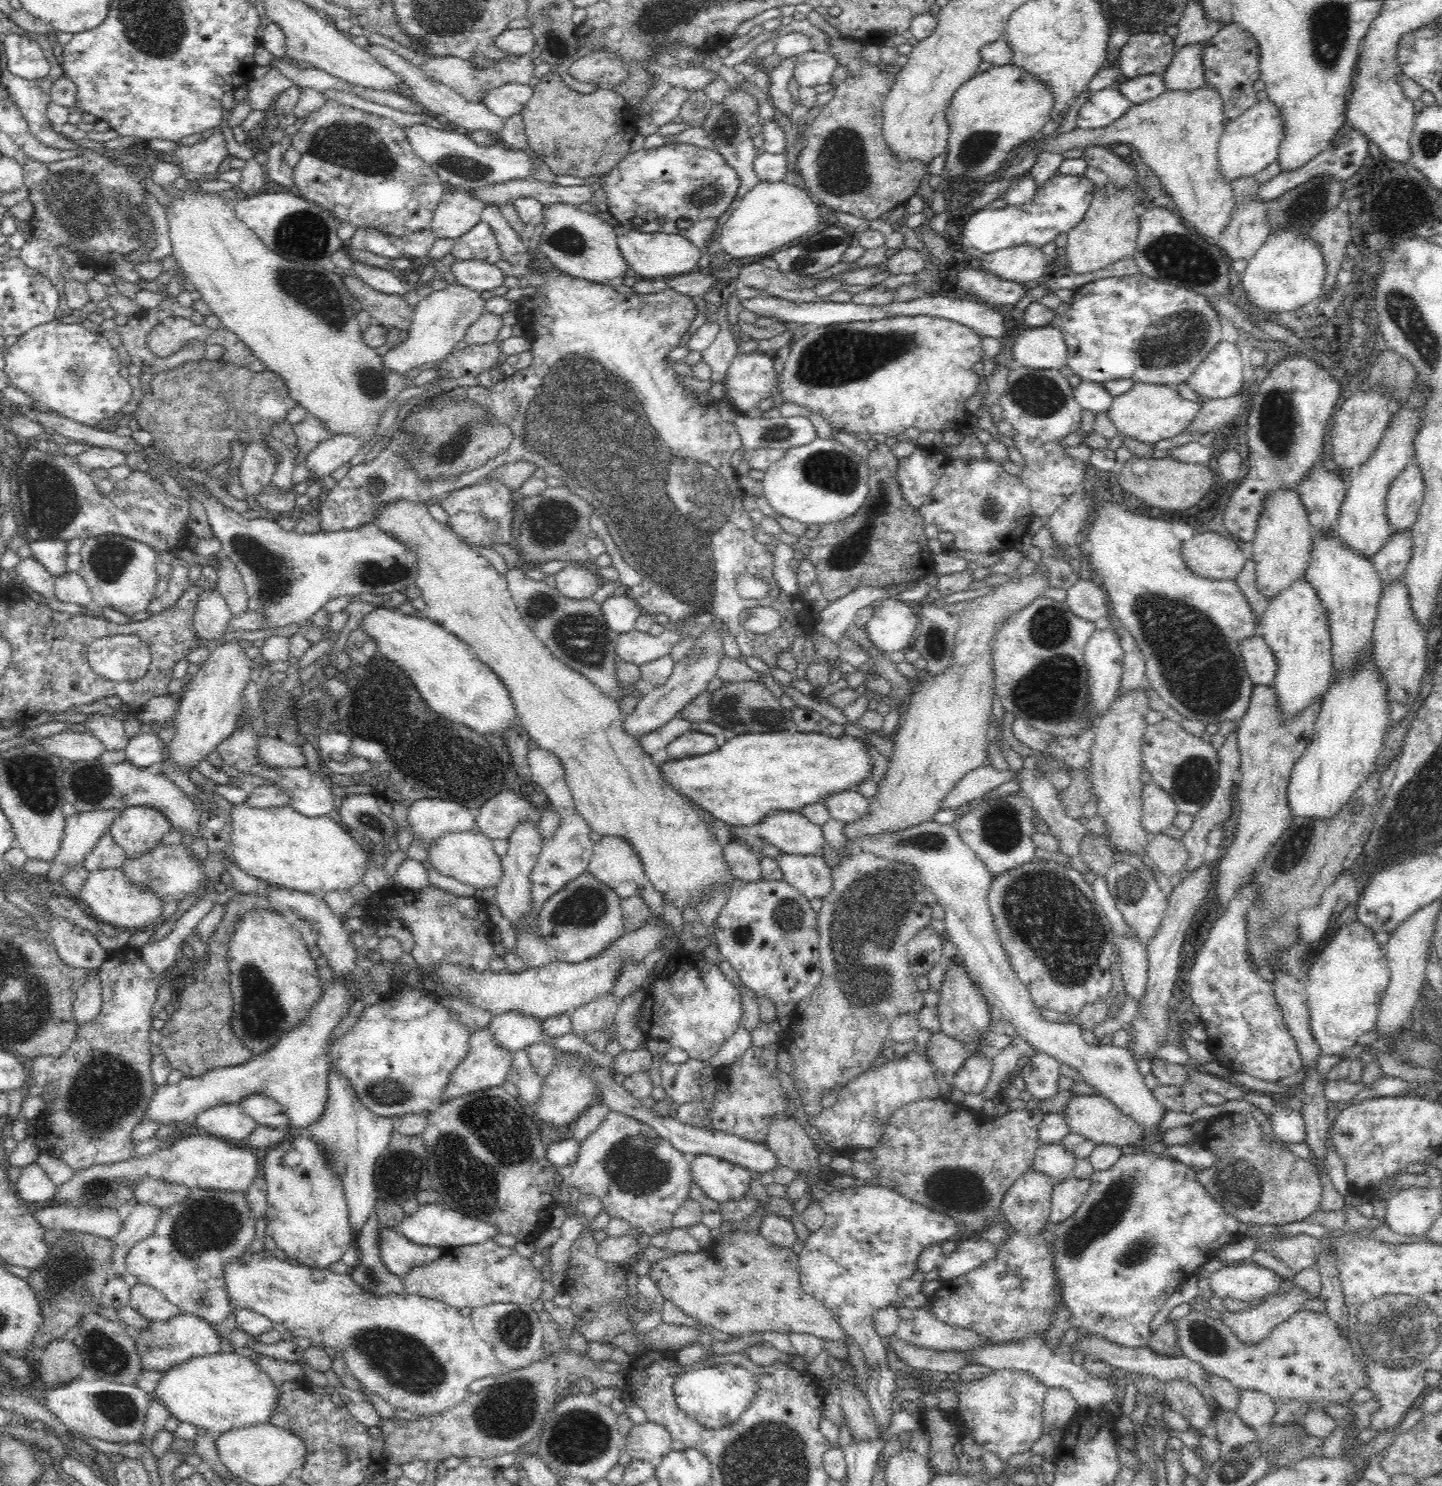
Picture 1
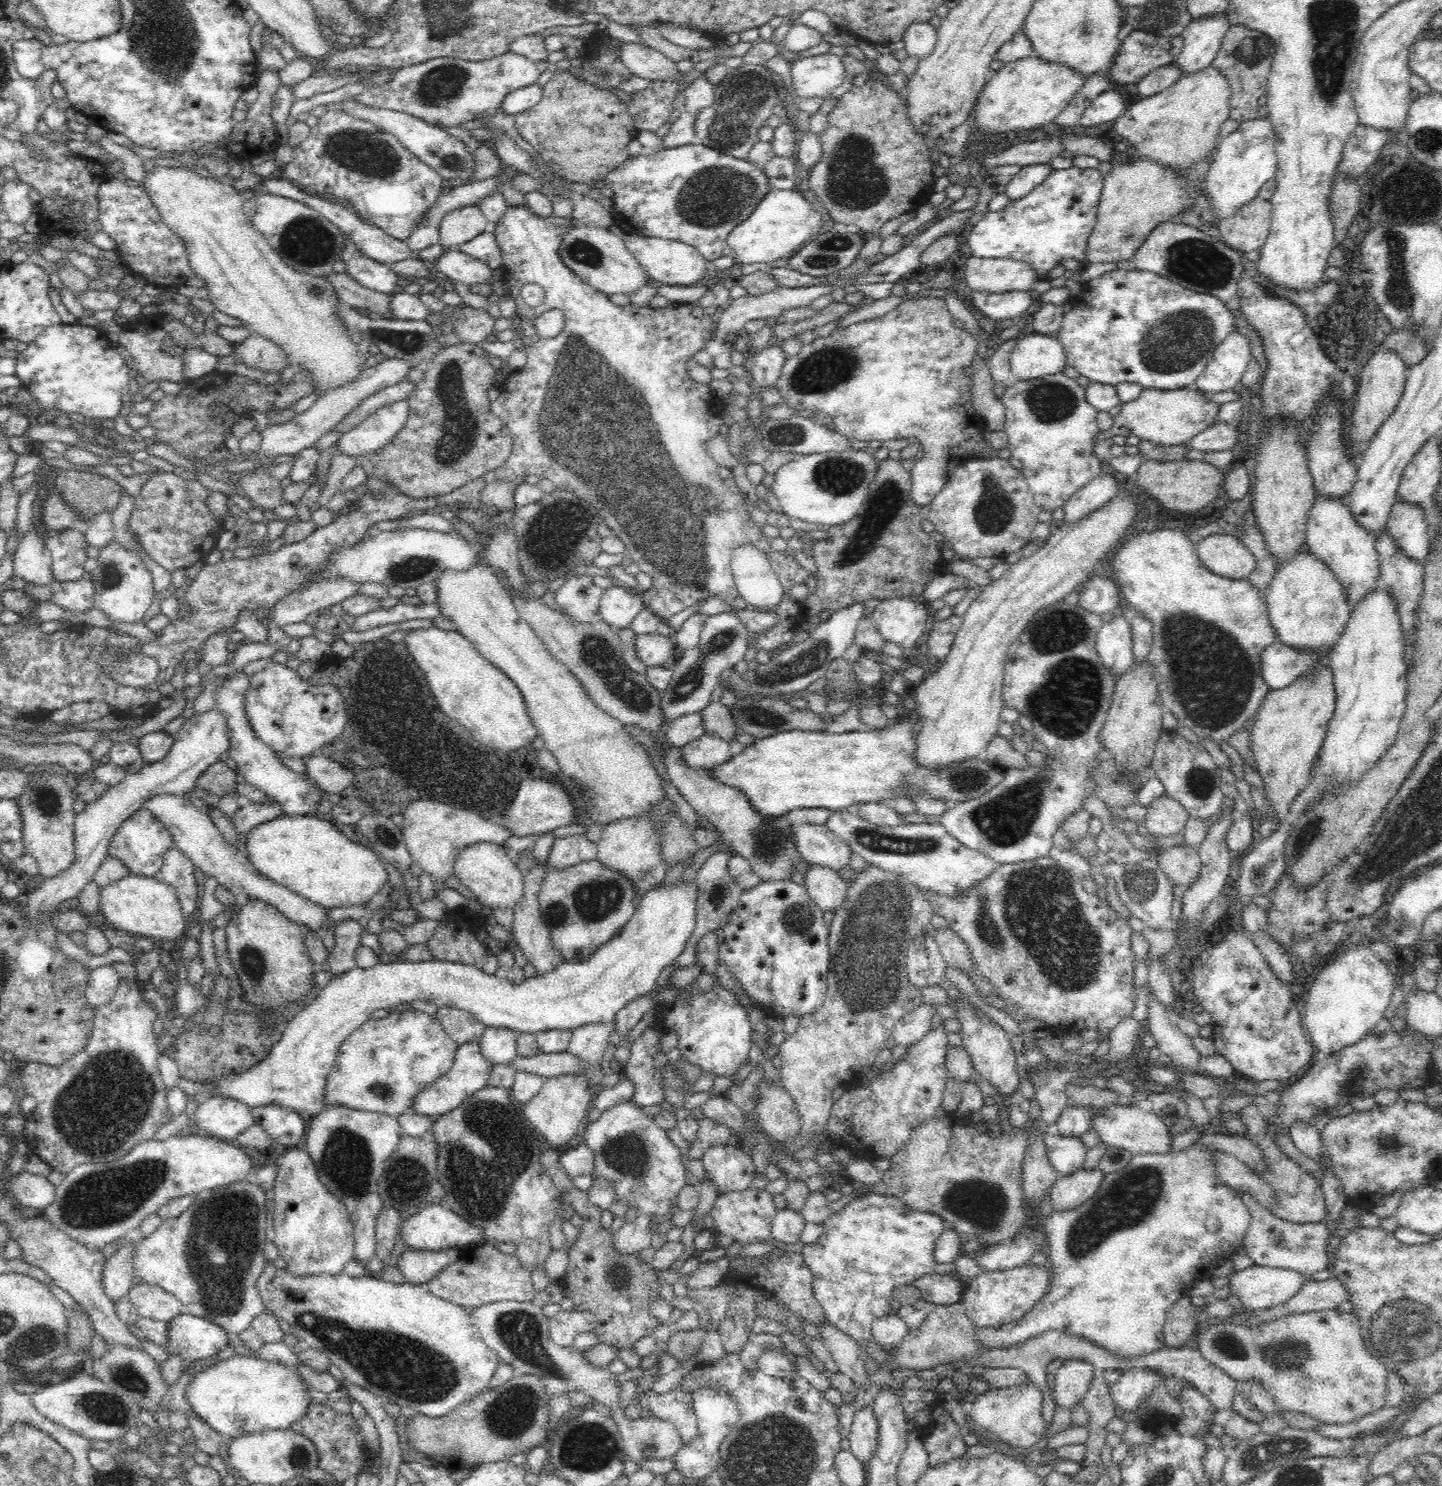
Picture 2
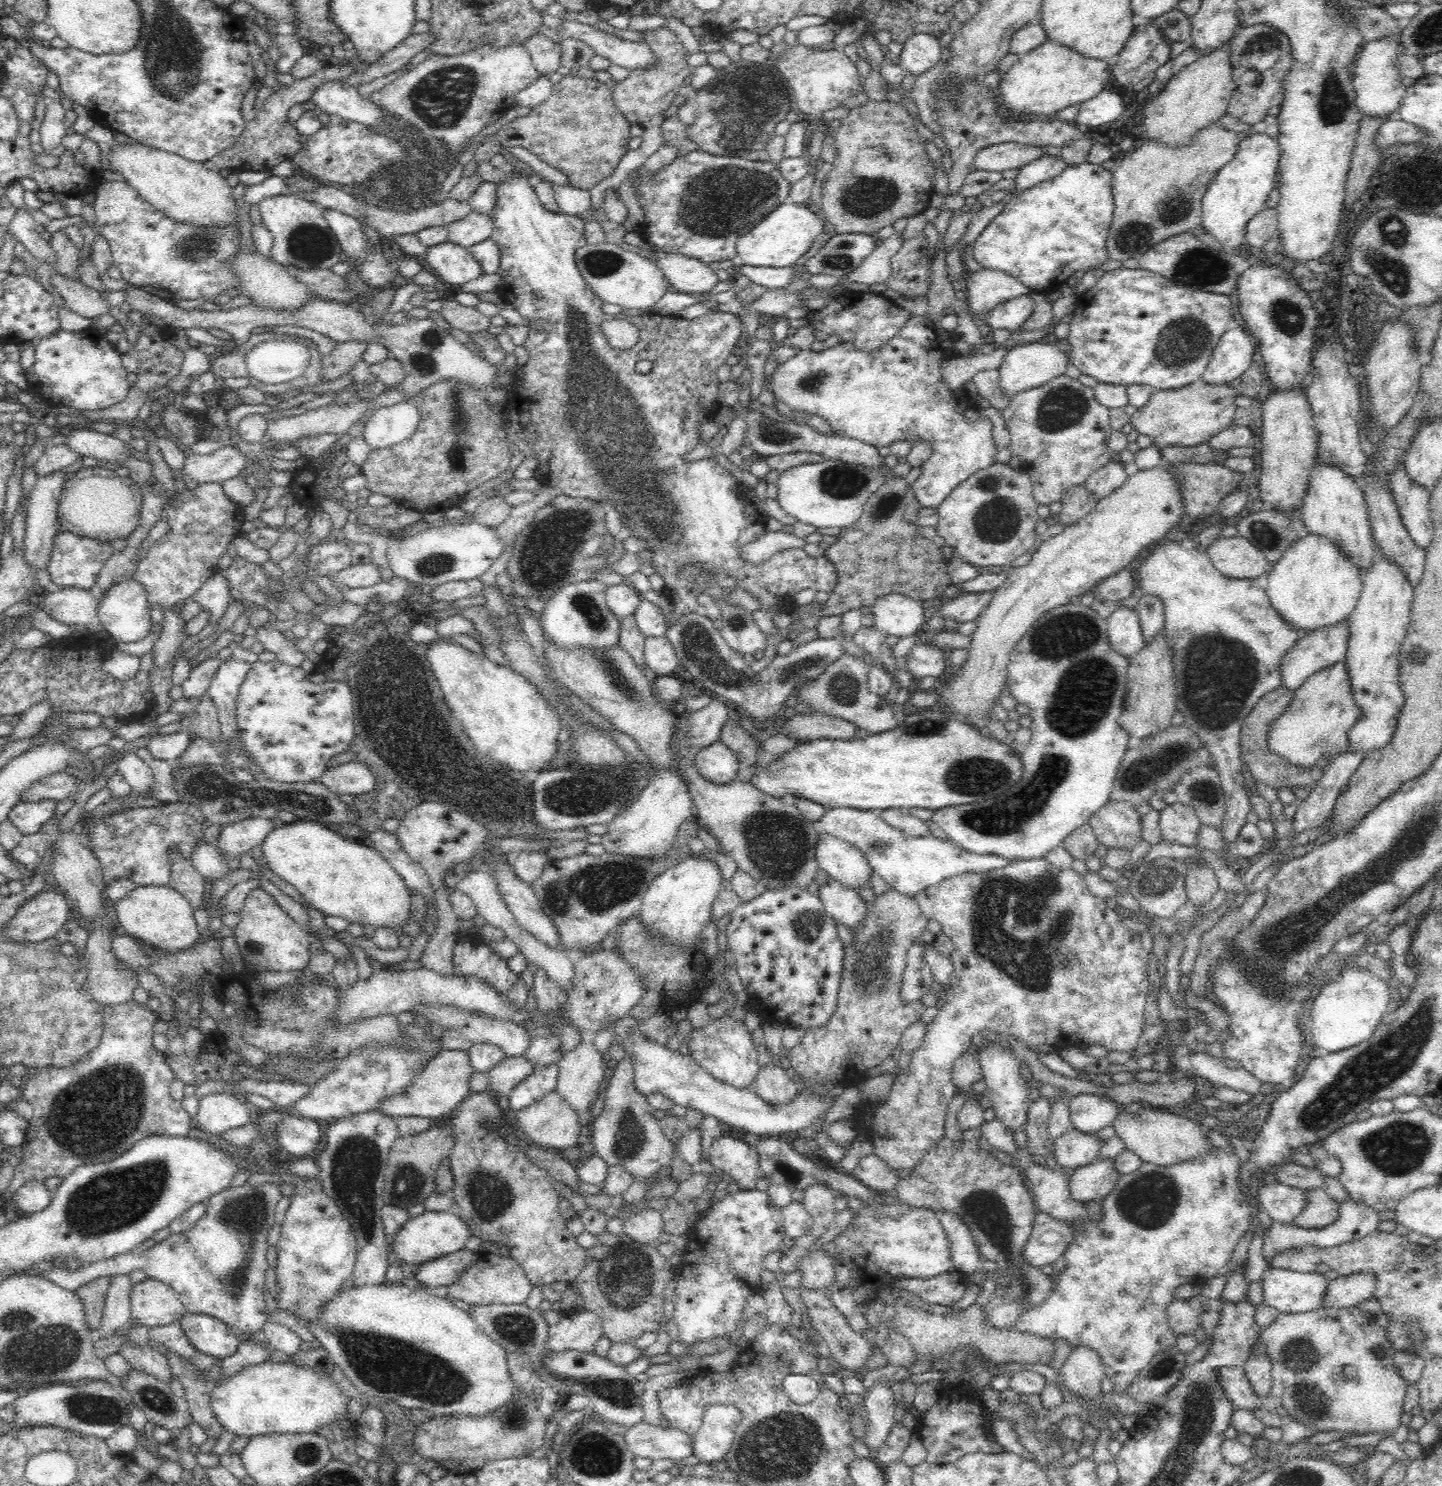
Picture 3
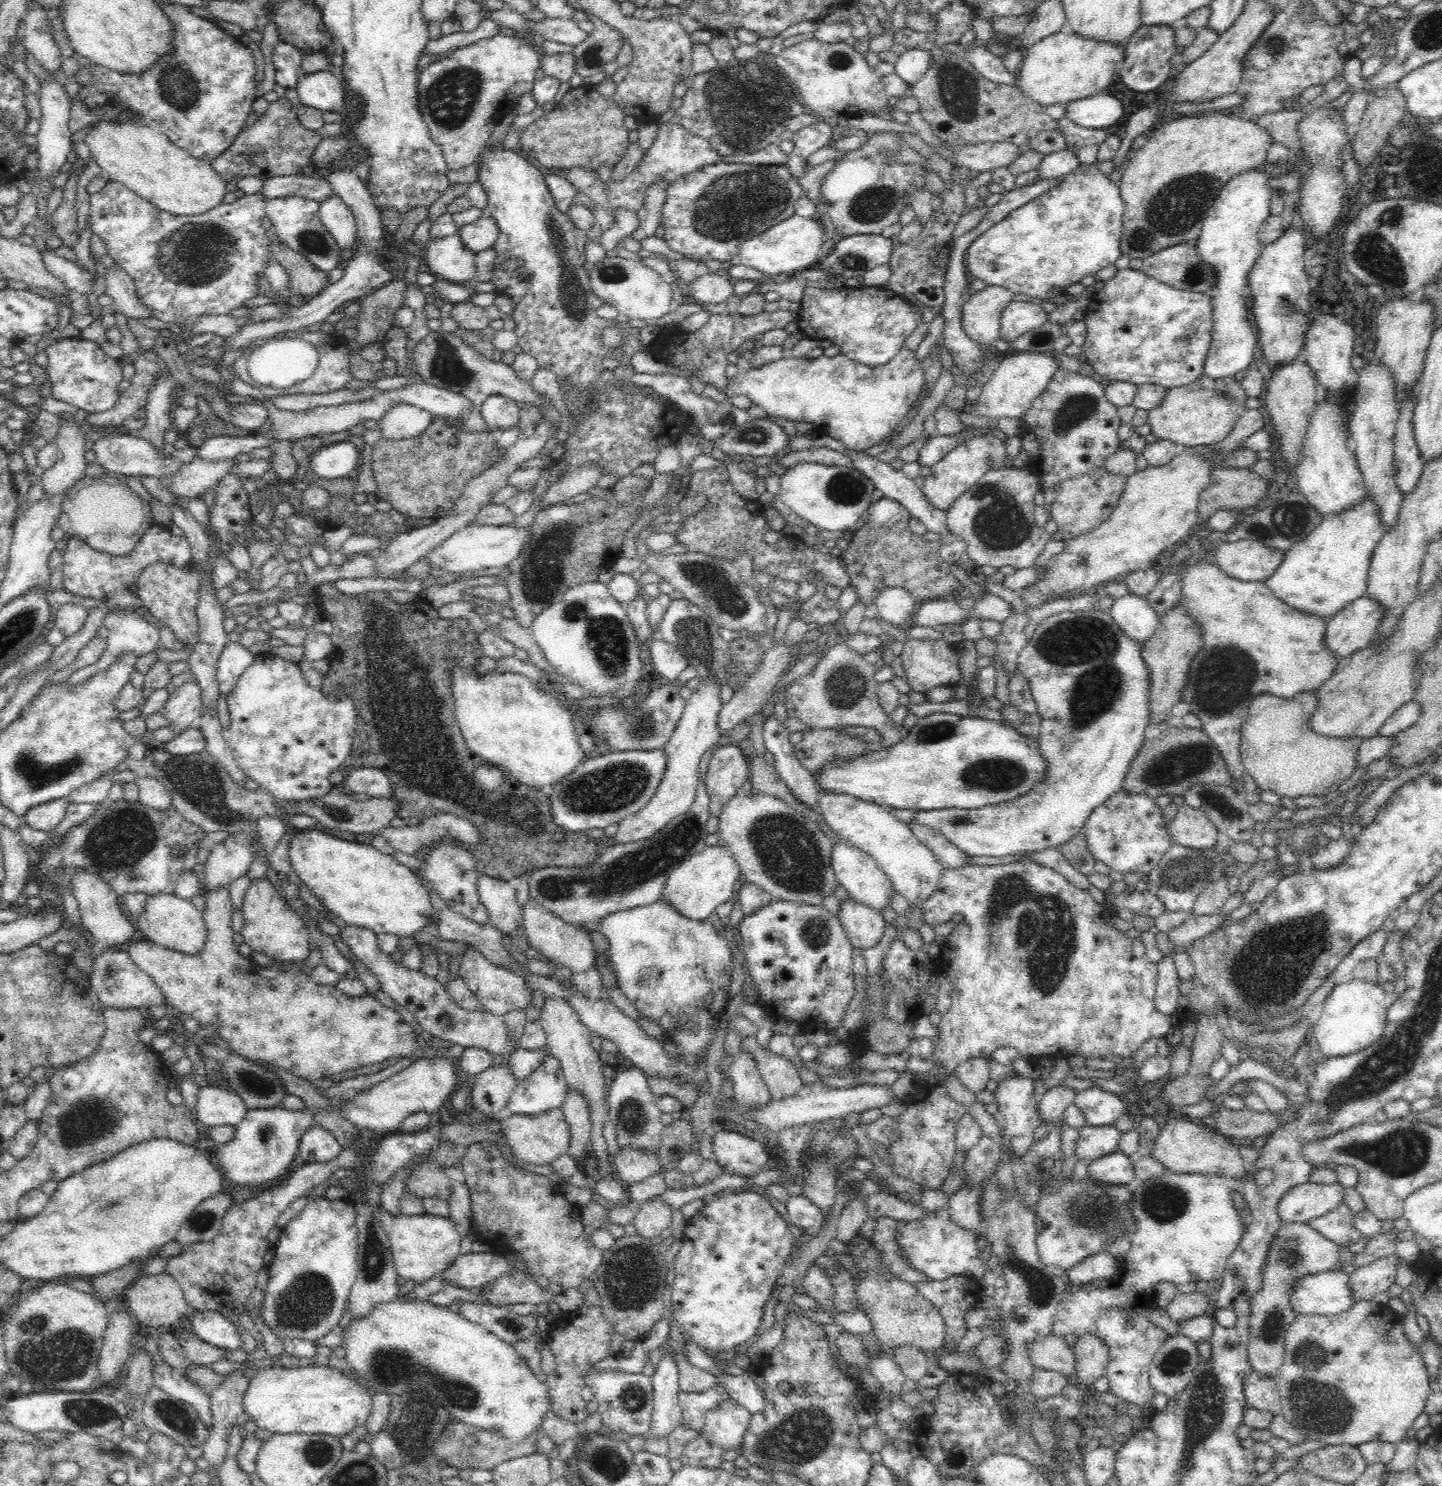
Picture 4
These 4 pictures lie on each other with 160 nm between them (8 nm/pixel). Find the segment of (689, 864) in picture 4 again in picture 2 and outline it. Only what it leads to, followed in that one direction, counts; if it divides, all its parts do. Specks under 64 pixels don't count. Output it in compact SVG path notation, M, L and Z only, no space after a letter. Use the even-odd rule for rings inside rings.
M680 878L675 883L660 884L644 890L636 910L625 927L606 944L602 944L586 960L568 960L545 977L536 975L516 985L504 974L492 975L479 968L446 968L446 966L412 966L412 961L378 963L372 967L356 967L340 976L332 976L329 983L318 989L317 998L297 1014L288 1024L282 1038L272 1047L266 1060L240 1076L222 1076L213 1082L218 1095L238 1100L248 1107L280 1106L308 1117L314 1117L323 1108L326 1080L334 1067L342 1043L357 1028L372 1019L376 1010L389 1010L400 1004L425 1000L438 1008L450 1007L470 1013L485 1027L512 1029L514 1032L536 1034L551 1030L572 1032L589 1024L614 1023L622 1009L654 991L662 970L672 966L682 954L694 932L698 914L698 885Z

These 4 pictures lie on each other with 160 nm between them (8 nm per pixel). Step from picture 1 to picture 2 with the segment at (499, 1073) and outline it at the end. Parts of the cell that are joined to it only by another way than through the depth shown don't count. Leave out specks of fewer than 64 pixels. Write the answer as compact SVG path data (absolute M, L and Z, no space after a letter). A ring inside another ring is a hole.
M478 1042L463 1044L456 1048L454 1063L449 1072L438 1078L432 1085L425 1087L411 1103L408 1112L436 1119L446 1116L459 1108L468 1098L474 1096L482 1088L487 1087L489 1072L493 1068L480 1053Z

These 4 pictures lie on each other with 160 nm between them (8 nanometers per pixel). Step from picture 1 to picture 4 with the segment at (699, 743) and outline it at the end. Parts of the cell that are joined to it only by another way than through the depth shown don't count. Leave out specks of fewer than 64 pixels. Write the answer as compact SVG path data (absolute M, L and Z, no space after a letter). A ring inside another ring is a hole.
M724 745L714 751L710 759L705 788L709 794L710 816L720 816L749 778L746 750L735 745Z

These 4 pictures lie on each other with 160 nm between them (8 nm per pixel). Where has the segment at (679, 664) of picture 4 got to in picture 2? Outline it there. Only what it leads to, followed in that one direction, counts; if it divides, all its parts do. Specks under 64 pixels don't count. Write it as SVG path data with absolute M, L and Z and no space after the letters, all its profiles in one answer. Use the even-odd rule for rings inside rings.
M649 633L636 638L638 657L647 668L662 667L674 655L675 650L674 642L659 633Z

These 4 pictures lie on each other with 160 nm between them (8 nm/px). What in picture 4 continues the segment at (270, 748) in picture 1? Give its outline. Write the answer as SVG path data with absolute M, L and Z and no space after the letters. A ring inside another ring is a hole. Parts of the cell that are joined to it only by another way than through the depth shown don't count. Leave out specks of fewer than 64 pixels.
M376 768L352 769L346 781L334 789L345 790L354 794L368 794L372 798L391 797L393 786L388 775L383 770Z

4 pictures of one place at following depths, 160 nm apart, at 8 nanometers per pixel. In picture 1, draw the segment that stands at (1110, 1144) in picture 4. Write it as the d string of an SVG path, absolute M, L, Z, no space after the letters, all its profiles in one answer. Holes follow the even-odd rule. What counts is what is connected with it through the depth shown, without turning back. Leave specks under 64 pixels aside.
M1051 1143L1040 1146L1032 1167L1038 1172L1047 1174L1056 1185L1073 1176L1077 1160L1076 1155L1061 1143Z

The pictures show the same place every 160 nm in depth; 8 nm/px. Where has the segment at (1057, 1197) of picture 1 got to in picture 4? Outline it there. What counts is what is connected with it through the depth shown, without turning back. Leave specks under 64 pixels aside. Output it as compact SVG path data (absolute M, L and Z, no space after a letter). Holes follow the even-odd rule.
M1114 1151L1091 1161L1088 1174L1092 1180L1106 1184L1130 1184L1136 1178L1131 1156L1124 1155L1122 1151Z

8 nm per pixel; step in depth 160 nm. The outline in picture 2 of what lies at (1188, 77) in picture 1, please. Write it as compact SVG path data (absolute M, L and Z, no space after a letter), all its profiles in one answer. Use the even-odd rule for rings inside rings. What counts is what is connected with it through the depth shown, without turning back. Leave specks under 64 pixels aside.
M1226 12L1192 18L1181 34L1183 47L1175 65L1190 74L1210 66L1231 26Z

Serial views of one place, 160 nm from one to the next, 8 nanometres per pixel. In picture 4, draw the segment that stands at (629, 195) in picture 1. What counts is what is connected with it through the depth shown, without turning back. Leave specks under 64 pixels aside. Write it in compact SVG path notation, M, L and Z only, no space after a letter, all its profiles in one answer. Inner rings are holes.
M714 164L684 178L678 178L667 192L660 224L665 228L665 241L670 250L694 259L712 259L720 263L737 260L740 246L780 224L795 214L796 201L804 195L802 185L785 166L752 166L748 164Z

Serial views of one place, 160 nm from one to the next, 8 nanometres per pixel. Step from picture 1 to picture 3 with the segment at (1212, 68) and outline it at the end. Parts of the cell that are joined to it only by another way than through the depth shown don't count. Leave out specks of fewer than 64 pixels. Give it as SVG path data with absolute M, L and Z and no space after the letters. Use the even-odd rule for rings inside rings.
M1256 24L1248 27L1241 27L1231 40L1231 63L1235 89L1232 100L1227 107L1227 114L1238 118L1246 125L1254 125L1269 116L1269 110L1274 106L1284 104L1285 78L1295 65L1289 38L1277 28Z

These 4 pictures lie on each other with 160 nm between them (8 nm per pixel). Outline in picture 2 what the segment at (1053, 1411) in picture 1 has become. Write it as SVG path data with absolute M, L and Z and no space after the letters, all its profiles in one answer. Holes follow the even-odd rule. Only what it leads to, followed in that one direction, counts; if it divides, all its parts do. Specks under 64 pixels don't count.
M1065 1360L1055 1372L1053 1402L1068 1409L1078 1404L1088 1392L1095 1370L1088 1360Z

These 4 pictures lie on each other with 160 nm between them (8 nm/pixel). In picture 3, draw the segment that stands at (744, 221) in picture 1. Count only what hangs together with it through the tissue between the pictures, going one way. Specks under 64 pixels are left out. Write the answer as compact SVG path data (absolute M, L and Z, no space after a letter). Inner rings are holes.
M790 201L779 204L756 228L740 236L737 242L737 262L753 267L790 268L807 254L823 233L823 223L810 206Z

